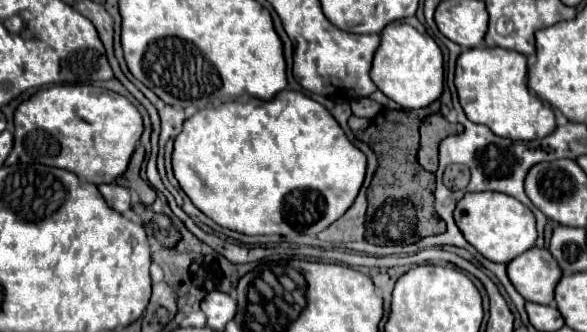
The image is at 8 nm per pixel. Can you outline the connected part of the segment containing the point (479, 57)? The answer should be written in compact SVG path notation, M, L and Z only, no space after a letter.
M500 47L464 49L456 59L454 85L460 105L472 123L486 125L498 137L542 139L556 127L554 113L526 87L526 57Z

